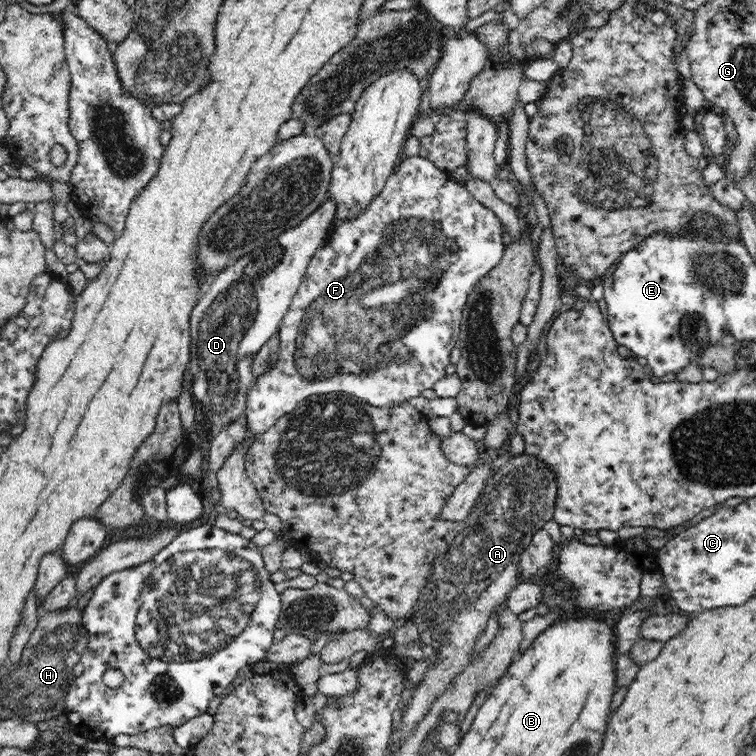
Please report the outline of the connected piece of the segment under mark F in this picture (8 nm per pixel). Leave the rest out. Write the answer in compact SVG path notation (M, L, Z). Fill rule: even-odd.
M419 154L402 157L396 164L394 173L389 177L380 196L357 219L342 221L326 236L324 244L314 253L310 260L304 280L300 283L288 312L281 320L278 330L278 360L268 368L256 372L254 384L248 392L245 418L247 421L246 437L262 436L271 426L286 414L292 413L299 403L313 395L348 394L365 401L374 407L396 407L422 392L432 389L445 375L446 366L450 364L450 354L457 346L461 333L461 320L464 307L473 288L501 260L507 245L502 235L507 226L467 189L456 183L449 172L438 168L433 162Z

